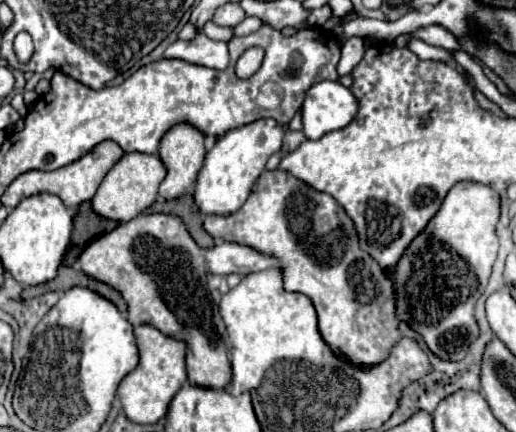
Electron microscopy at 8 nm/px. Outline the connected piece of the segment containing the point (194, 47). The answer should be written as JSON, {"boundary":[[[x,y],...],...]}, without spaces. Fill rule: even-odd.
{"boundary":[[[199,33],[191,41],[175,41],[165,49],[165,57],[183,59],[195,65],[205,65],[211,69],[225,69],[229,63],[227,43],[213,41],[205,33]]]}

